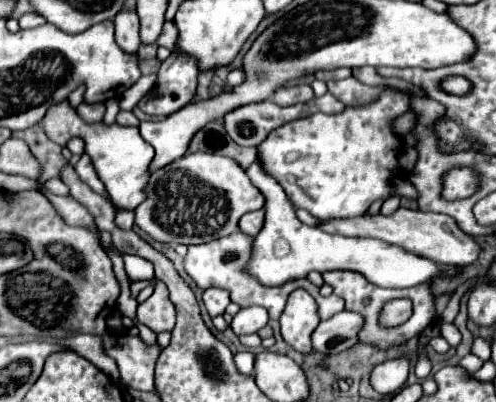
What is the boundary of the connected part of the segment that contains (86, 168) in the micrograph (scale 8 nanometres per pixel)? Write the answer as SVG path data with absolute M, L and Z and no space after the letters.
M83 153L83 155L81 155L81 159L79 159L79 163L75 165L77 175L81 177L81 181L85 181L85 183L95 191L95 193L99 193L99 195L103 195L105 199L109 199L109 195L107 195L107 191L105 191L103 181L99 181L99 179L97 179L97 173L95 173L93 169L95 169L95 167L93 167L91 159Z

